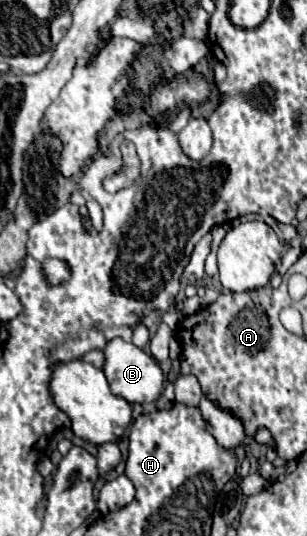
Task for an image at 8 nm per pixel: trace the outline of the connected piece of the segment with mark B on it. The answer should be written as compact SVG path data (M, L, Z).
M121 338L111 340L103 352L105 352L103 372L109 380L109 386L111 386L113 394L125 398L127 402L139 402L139 404L157 402L161 398L165 376L163 376L163 370L159 366L159 362L153 356L145 354L143 350L139 350L131 342L123 342Z

